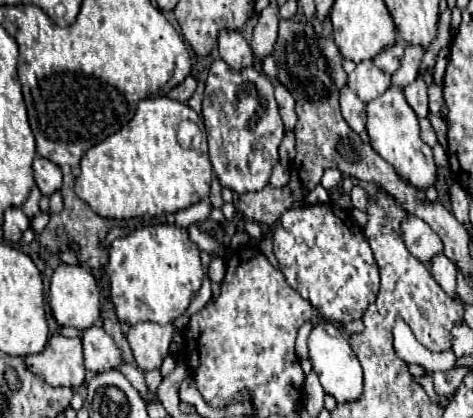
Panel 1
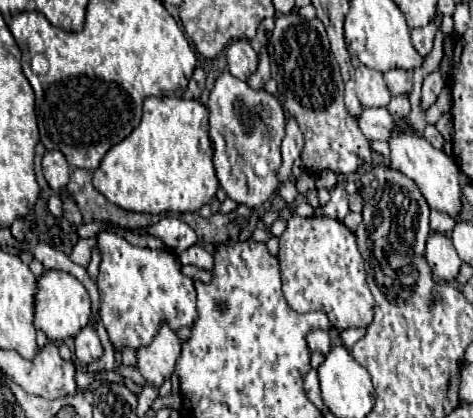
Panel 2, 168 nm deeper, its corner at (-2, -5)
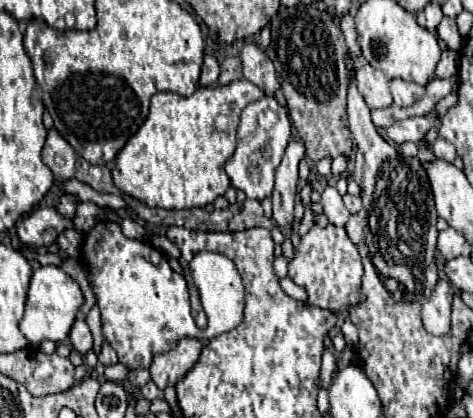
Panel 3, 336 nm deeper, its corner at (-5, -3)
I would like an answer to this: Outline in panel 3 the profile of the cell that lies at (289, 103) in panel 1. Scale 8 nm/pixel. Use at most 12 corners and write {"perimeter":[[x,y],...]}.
{"perimeter":[[302,138],[290,140],[272,192],[274,222],[290,230]]}

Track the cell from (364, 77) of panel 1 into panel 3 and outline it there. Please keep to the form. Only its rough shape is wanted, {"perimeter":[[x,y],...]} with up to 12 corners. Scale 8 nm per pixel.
{"perimeter":[[362,62],[356,70],[368,108],[392,104],[388,78]]}

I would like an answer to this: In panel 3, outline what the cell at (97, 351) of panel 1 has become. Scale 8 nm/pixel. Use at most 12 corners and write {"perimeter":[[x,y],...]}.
{"perimeter":[[80,314],[70,330],[74,350],[86,356],[92,350],[92,334]]}

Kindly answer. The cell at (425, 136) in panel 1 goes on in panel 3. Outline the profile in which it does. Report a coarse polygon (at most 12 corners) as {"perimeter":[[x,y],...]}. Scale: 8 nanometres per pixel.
{"perimeter":[[444,138],[432,142],[436,158],[454,162],[454,146]]}

